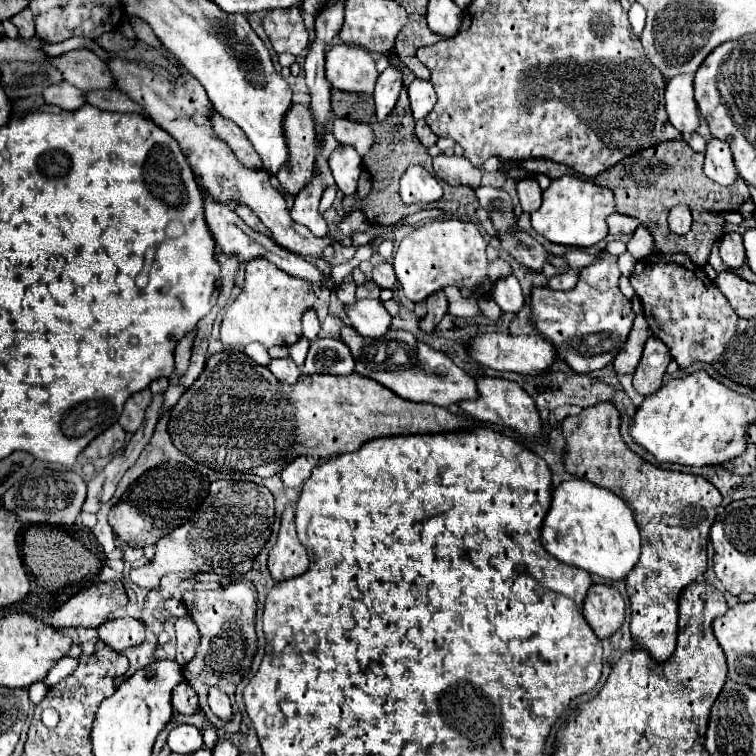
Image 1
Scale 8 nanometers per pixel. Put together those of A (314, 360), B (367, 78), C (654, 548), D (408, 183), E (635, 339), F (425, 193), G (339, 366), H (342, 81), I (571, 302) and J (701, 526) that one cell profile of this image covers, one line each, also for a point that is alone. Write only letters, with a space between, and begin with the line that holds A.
A G
B H
C J
D F
E
I

